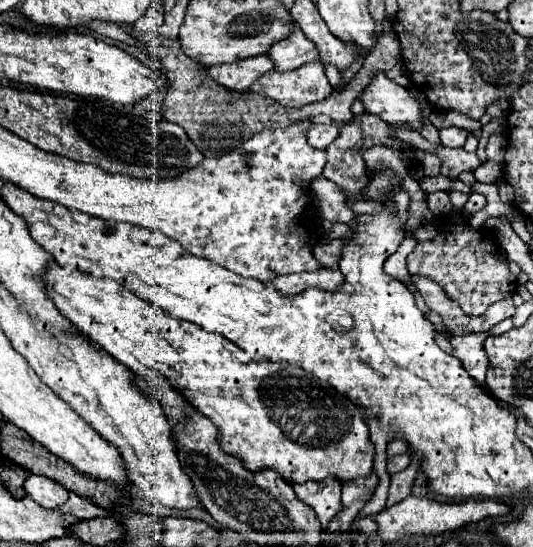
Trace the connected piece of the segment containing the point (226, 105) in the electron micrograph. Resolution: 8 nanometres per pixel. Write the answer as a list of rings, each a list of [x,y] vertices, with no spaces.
[[[384,18],[382,22],[382,34],[380,40],[376,44],[376,48],[368,54],[364,64],[370,64],[370,70],[366,74],[358,74],[350,88],[342,90],[336,96],[328,96],[326,100],[318,102],[318,104],[310,104],[304,106],[300,110],[292,110],[292,108],[284,108],[280,106],[276,100],[262,96],[262,94],[248,94],[246,92],[230,92],[228,88],[224,88],[222,84],[218,84],[216,80],[212,80],[206,72],[206,66],[198,64],[196,60],[188,58],[178,40],[170,40],[164,38],[160,34],[150,34],[150,32],[138,32],[136,28],[124,28],[130,36],[134,36],[148,52],[152,60],[158,60],[164,70],[166,70],[166,94],[162,100],[162,112],[164,118],[172,124],[178,124],[186,130],[186,134],[190,136],[190,140],[196,144],[198,150],[204,152],[204,156],[222,156],[226,152],[230,152],[230,148],[236,148],[238,144],[242,144],[242,140],[250,138],[254,132],[260,132],[262,128],[286,128],[286,124],[294,124],[300,118],[306,116],[316,116],[316,114],[326,114],[330,116],[334,122],[338,124],[346,124],[352,120],[352,112],[350,106],[356,100],[356,96],[370,84],[372,76],[376,76],[378,72],[388,72],[392,70],[398,62],[400,62],[400,44],[398,44],[398,36],[392,28],[392,20]]]

